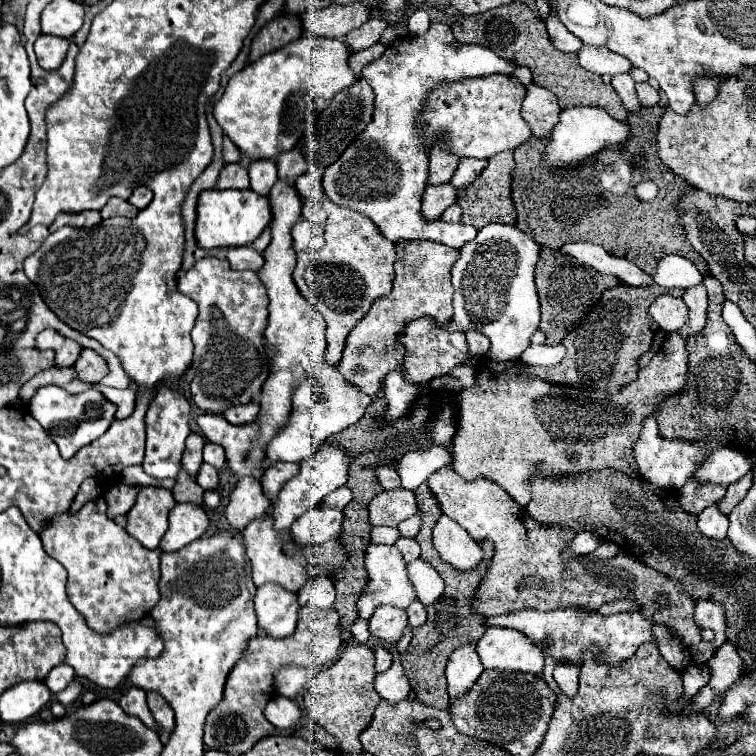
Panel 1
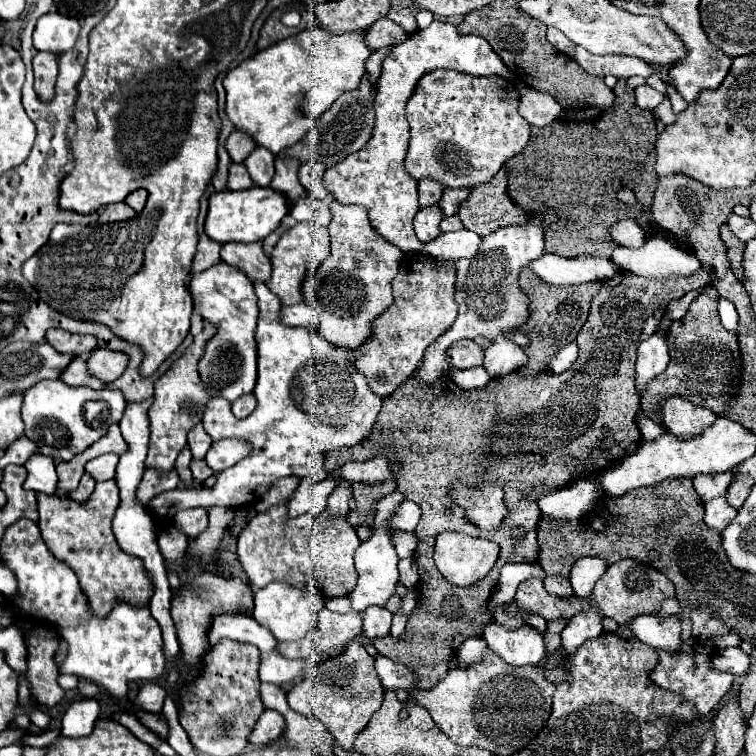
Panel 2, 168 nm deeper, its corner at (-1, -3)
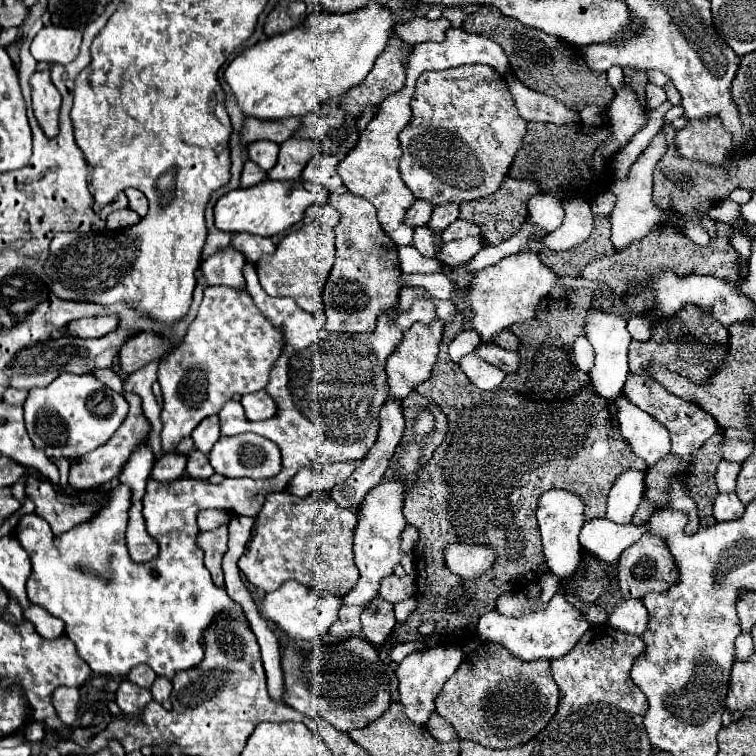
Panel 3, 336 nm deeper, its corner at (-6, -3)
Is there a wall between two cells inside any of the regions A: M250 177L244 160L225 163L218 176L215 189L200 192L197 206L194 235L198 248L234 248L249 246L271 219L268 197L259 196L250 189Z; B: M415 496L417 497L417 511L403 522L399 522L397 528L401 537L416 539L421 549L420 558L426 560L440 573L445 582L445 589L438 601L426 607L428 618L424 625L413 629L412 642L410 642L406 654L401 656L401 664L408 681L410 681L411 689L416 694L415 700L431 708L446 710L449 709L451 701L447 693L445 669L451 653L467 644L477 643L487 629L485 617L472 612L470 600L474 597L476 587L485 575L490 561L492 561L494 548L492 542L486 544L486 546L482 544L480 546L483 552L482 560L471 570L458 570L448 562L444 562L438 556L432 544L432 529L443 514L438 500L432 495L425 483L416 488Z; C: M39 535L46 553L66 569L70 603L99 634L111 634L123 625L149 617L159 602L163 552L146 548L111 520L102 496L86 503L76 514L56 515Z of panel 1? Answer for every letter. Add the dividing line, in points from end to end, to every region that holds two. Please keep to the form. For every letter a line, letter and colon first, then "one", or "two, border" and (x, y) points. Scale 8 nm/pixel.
A: two, border (249, 187), (245, 189), (215, 189)
B: two, border (418, 507), (422, 515), (416, 538)
C: one

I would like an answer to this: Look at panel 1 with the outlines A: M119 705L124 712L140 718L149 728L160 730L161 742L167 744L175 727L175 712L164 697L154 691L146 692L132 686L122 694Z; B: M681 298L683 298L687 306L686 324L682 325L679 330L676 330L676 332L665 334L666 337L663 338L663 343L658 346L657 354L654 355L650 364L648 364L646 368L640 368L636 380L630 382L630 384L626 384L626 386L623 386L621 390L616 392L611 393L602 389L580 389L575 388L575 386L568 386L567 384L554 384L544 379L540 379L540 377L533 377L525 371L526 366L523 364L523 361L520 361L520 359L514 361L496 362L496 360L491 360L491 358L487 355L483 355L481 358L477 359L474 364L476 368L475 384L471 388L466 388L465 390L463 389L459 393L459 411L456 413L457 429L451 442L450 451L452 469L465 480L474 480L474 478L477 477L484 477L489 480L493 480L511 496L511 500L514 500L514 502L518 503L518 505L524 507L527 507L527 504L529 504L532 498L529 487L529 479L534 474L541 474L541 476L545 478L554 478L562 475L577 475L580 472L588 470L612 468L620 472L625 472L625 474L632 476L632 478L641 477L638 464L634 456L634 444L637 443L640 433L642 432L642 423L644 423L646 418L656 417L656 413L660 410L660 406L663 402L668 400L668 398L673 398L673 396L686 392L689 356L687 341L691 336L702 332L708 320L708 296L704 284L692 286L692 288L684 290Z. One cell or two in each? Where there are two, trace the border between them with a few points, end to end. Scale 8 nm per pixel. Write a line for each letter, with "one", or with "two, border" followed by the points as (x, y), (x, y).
A: two, border (147, 692), (146, 705), (158, 728)
B: one

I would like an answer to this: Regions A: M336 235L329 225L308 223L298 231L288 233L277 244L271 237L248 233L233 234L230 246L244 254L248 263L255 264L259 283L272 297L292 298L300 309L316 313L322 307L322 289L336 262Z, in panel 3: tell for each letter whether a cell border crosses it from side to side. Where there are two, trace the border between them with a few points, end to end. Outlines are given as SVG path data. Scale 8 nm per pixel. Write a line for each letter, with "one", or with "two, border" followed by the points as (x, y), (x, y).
A: two, border (277, 244), (271, 254), (264, 254), (255, 264)

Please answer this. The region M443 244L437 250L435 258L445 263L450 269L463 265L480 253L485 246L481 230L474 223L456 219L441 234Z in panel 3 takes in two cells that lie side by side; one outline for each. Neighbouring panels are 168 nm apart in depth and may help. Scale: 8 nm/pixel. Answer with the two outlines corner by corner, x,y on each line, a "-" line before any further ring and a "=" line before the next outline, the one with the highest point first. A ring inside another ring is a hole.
459,218
446,227
446,230
441,234
441,240
443,243
448,243
479,234
481,234
481,230
479,230
478,226
474,225
474,223
470,223
470,221
464,221
462,218
=
482,234
443,243
437,250
435,258
445,263
450,269
463,265
480,253
485,246

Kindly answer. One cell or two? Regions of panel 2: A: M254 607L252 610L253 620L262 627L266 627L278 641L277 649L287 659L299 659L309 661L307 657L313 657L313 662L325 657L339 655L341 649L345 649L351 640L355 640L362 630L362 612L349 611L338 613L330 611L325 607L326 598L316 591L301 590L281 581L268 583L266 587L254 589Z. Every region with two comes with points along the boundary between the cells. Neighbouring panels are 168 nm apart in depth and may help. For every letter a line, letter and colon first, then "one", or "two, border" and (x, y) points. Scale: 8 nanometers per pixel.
A: two, border (324, 608), (318, 613), (317, 623), (314, 628), (306, 635), (296, 640), (278, 642)

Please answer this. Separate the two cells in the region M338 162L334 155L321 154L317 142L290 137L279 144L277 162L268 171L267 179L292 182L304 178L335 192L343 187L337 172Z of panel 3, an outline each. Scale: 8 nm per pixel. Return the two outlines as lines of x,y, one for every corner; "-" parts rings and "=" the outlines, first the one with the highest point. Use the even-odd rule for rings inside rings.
290,137
279,144
279,154
267,179
274,181
299,181
308,161
320,153
317,142
=
317,153
306,164
302,178
310,183
319,183
329,192
342,189
343,182
337,172
338,162
339,158
334,155

